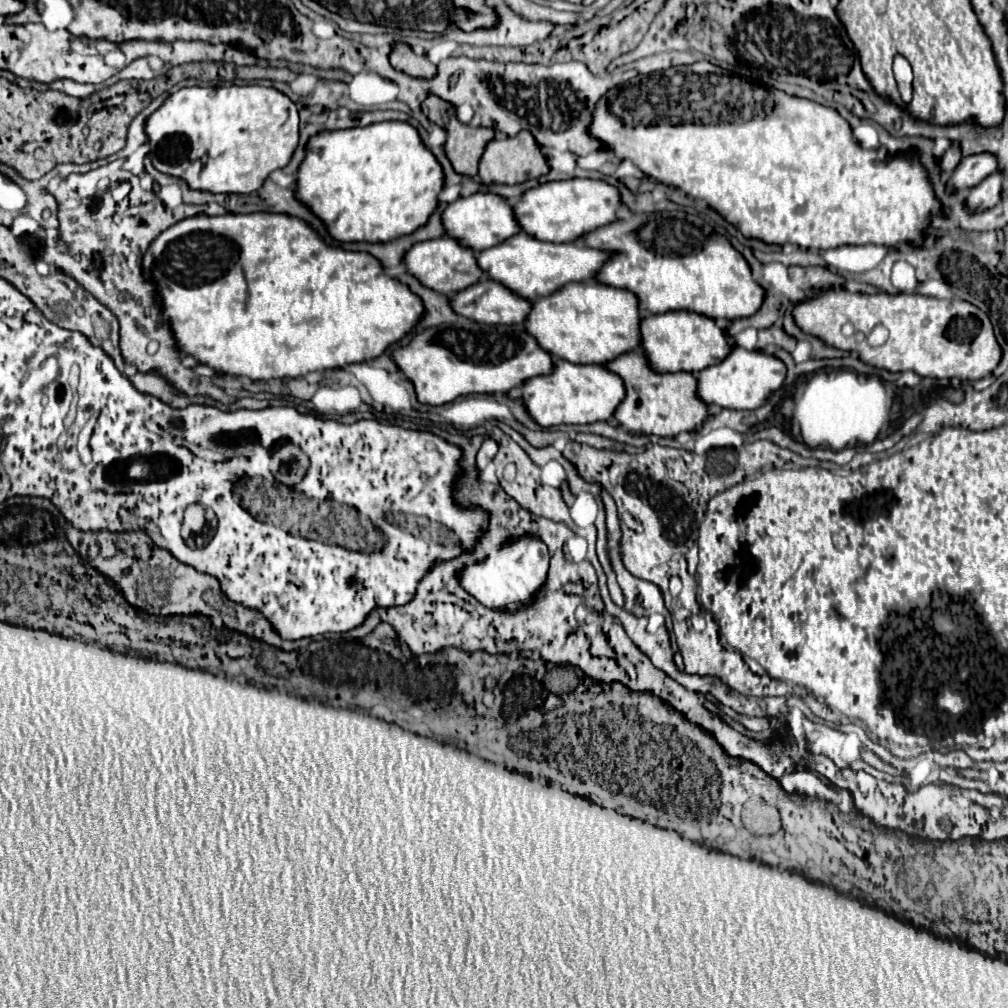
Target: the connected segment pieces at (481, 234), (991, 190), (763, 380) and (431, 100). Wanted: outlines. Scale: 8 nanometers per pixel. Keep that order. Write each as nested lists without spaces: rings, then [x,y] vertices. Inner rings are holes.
[[[476,192],[468,198],[458,198],[456,202],[448,204],[442,212],[442,228],[446,236],[454,238],[464,248],[470,248],[474,252],[482,252],[484,248],[492,248],[500,244],[500,240],[506,240],[508,236],[520,232],[520,226],[516,224],[512,206],[506,204],[496,194],[484,194]]]
[[[1000,172],[984,178],[978,186],[974,186],[966,198],[966,208],[968,212],[984,212],[990,210],[1000,202],[1000,192],[1002,192],[1002,176]]]
[[[732,348],[720,364],[706,366],[696,374],[696,396],[708,406],[720,406],[730,410],[754,410],[764,404],[772,392],[776,392],[786,376],[786,366],[768,354],[748,352],[744,348]]]
[[[428,96],[428,100],[424,100],[424,108],[426,108],[426,114],[428,118],[434,122],[434,124],[440,124],[440,108],[444,106],[444,100],[440,100],[438,96]]]

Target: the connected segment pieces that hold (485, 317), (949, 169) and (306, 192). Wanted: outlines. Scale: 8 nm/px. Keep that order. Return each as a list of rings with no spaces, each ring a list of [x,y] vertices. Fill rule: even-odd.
[[[480,278],[450,298],[450,306],[458,316],[480,324],[522,324],[528,304],[528,300],[490,278]]]
[[[952,144],[952,146],[944,152],[944,156],[940,158],[940,170],[942,170],[942,174],[952,174],[960,160],[962,160],[962,156],[960,156],[960,146],[958,146],[958,144]]]
[[[378,122],[378,124],[364,126],[364,128],[330,130],[330,132],[320,132],[316,136],[312,136],[306,144],[306,156],[304,156],[302,164],[298,166],[294,196],[304,206],[308,206],[312,210],[312,214],[318,216],[324,222],[324,226],[328,226],[328,234],[334,240],[338,240],[338,242],[384,242],[384,240],[394,240],[396,236],[404,236],[404,232],[412,232],[412,228],[420,228],[420,224],[424,224],[424,220],[428,220],[428,216],[434,212],[434,208],[438,204],[436,196],[440,194],[442,184],[444,184],[442,168],[436,162],[434,154],[422,144],[422,140],[418,136],[418,130],[414,126],[410,126],[408,122]]]

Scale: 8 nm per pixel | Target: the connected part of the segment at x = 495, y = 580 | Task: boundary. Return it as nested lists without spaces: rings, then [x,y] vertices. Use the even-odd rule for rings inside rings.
[[[522,536],[514,542],[506,542],[490,558],[478,562],[476,566],[464,568],[460,578],[462,586],[486,608],[516,612],[532,606],[538,598],[548,578],[548,564],[550,556],[546,544],[536,536]]]

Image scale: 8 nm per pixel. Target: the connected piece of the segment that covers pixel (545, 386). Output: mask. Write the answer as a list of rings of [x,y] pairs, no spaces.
[[[554,358],[552,372],[522,384],[522,404],[530,418],[544,428],[558,424],[592,424],[612,418],[616,404],[624,400],[624,382],[600,364],[572,364]]]

